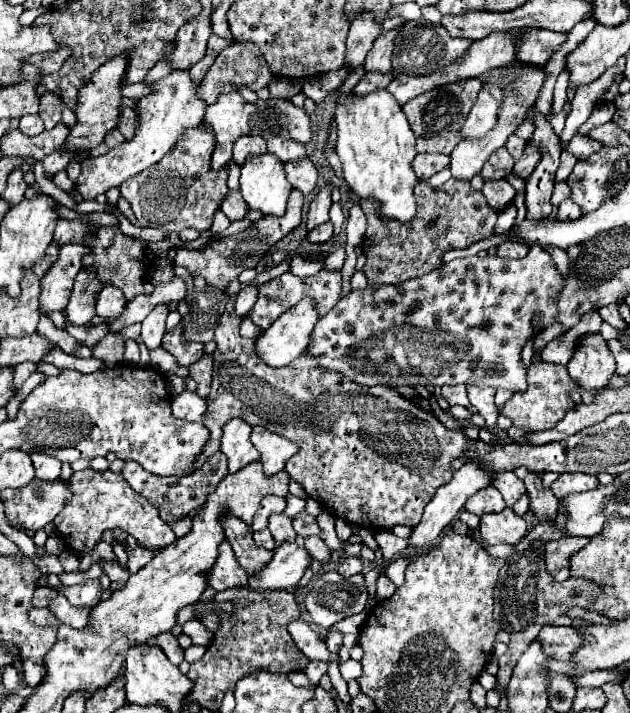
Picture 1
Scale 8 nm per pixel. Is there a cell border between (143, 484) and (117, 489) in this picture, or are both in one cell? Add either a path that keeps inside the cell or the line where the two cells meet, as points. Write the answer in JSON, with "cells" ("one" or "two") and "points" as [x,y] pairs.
{"cells":"two","points":[[120,473],[135,493],[145,497],[151,505],[154,505],[154,508],[158,509],[159,517],[162,519]]}

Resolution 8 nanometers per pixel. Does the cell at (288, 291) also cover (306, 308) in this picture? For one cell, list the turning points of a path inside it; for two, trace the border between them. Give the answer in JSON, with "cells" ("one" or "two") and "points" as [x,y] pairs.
{"cells":"two","points":[[264,330],[269,330],[271,325],[283,313],[287,312],[287,309],[294,307],[305,297],[312,297],[317,302],[317,311],[320,317]]}

